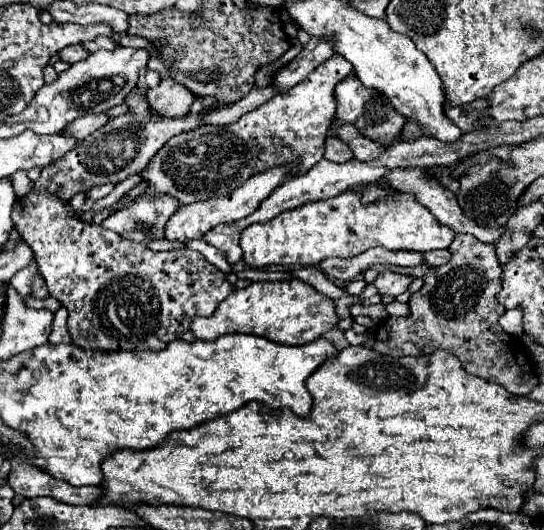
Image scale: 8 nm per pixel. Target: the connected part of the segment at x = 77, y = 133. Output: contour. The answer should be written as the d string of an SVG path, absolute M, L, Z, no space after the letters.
M103 113L103 115L87 115L87 117L81 117L77 121L73 121L65 131L63 135L67 137L73 137L77 141L83 141L85 137L89 137L93 131L97 131L99 127L103 127L103 123L107 123L109 117Z

